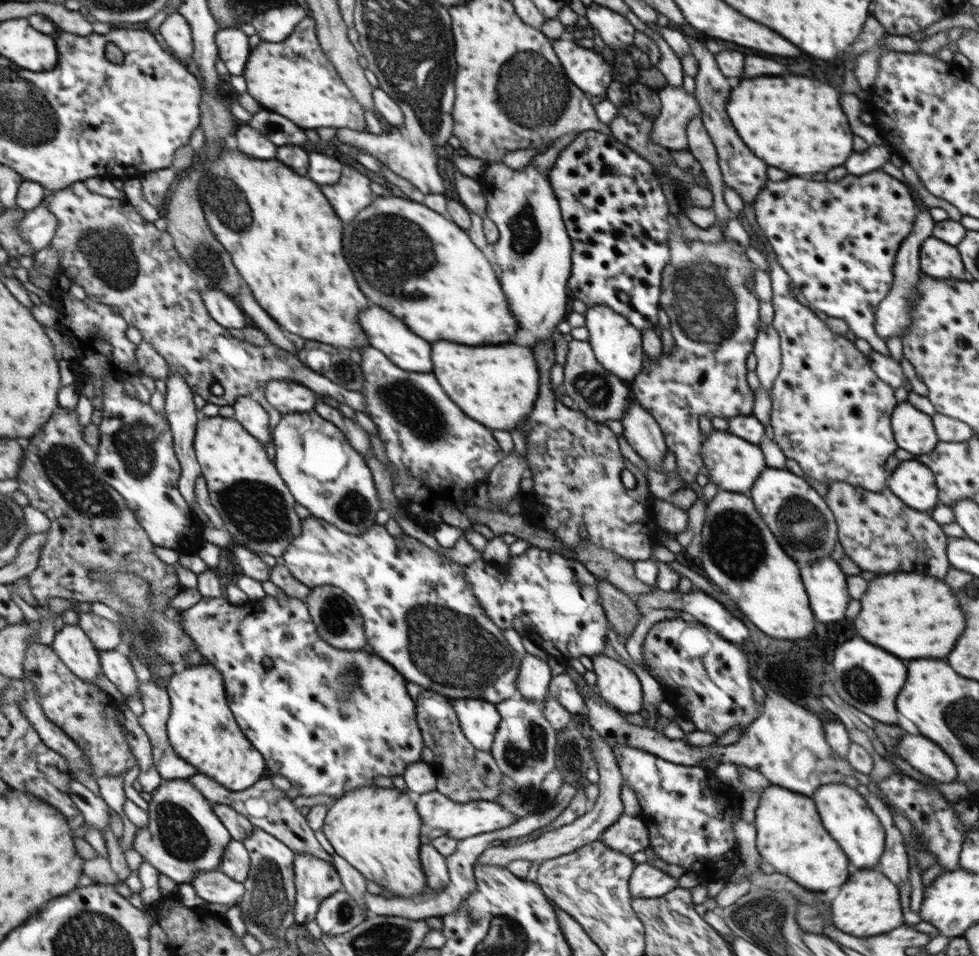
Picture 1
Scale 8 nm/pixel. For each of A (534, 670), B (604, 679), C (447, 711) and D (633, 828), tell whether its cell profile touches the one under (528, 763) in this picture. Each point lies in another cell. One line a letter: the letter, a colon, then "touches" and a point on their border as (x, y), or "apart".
A: touches (528, 700)
B: apart
C: touches (495, 761)
D: apart

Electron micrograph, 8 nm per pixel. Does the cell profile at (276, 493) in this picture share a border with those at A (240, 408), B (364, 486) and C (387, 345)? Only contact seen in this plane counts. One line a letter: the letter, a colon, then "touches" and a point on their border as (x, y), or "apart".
A: touches (248, 432)
B: touches (285, 483)
C: apart

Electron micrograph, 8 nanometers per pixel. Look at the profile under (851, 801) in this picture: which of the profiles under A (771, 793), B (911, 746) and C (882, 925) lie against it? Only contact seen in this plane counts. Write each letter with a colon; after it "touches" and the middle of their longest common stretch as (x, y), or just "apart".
A: touches (827, 831)
B: apart
C: touches (867, 868)

